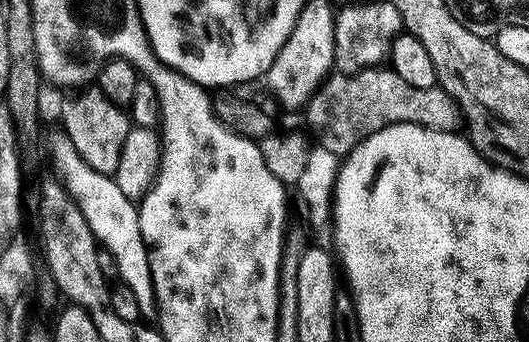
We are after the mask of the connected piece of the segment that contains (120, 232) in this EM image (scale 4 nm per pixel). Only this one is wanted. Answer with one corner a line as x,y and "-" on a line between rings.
75,153
69,159
63,160
59,166
61,173
64,174
64,187
72,196
72,200
80,206
80,212
82,217
86,217
92,236
105,252
108,250
112,254
112,259
116,262
116,271
120,274
119,282
128,287
130,293
134,293
134,301
138,301
141,316
145,320
155,320
158,315
156,294
150,273
148,247
144,244
140,232
140,213
137,204
122,193
113,176
90,169
90,165
86,165
86,161
82,161

